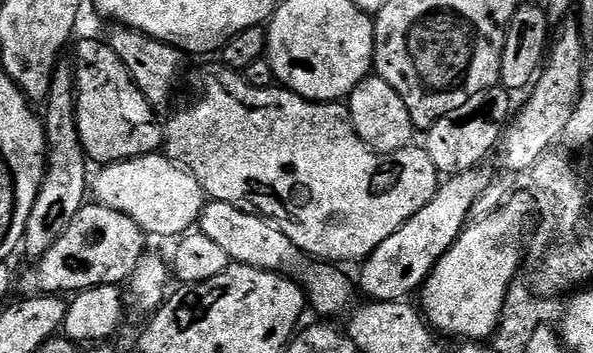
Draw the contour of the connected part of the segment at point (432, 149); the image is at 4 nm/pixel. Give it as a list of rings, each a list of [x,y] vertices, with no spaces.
[[[502,87],[487,89],[481,95],[473,95],[465,107],[457,107],[457,111],[449,111],[449,115],[437,119],[437,123],[426,130],[425,148],[440,174],[454,175],[480,168],[494,149],[496,152],[513,113],[511,97],[512,94]]]

